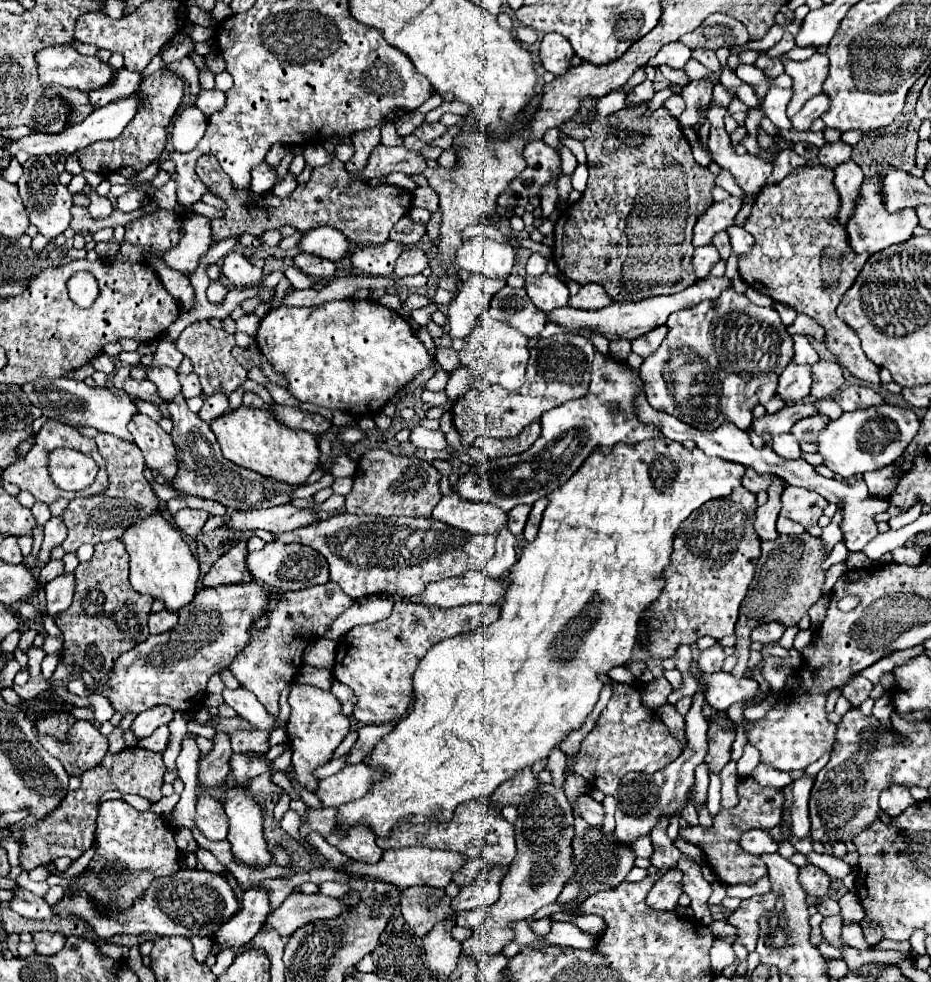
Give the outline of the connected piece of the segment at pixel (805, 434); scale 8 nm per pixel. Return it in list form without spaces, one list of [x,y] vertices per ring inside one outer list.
[[[812,415],[812,417],[806,417],[806,419],[800,419],[794,427],[792,427],[792,433],[798,437],[800,441],[800,449],[804,453],[816,453],[816,439],[818,439],[818,433],[820,429],[824,429],[824,425],[828,423],[830,419],[826,415]]]

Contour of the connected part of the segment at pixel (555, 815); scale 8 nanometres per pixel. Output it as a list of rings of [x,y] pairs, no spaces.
[[[538,781],[538,787],[520,801],[514,827],[518,853],[500,883],[500,899],[484,909],[460,911],[456,917],[460,925],[472,927],[472,937],[462,943],[462,951],[476,961],[492,959],[506,943],[514,941],[514,931],[508,929],[512,921],[528,919],[540,907],[554,903],[566,881],[572,877],[574,817],[562,787]]]

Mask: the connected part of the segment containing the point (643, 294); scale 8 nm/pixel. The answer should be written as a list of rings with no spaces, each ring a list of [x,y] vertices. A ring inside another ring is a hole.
[[[646,105],[622,109],[600,125],[596,125],[596,121],[590,125],[578,125],[576,119],[560,127],[562,133],[572,135],[584,143],[590,177],[580,201],[568,205],[556,221],[554,263],[568,279],[578,283],[600,283],[614,301],[624,303],[672,295],[698,281],[692,269],[692,229],[696,219],[712,205],[710,191],[714,187],[714,175],[708,167],[702,167],[694,161],[690,143],[686,141],[680,123],[664,107],[660,107],[650,119],[642,117],[644,109]],[[616,129],[640,133],[644,135],[644,143],[624,145],[614,135]]]

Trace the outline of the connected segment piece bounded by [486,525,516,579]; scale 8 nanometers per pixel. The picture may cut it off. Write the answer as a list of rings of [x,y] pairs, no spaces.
[[[506,525],[500,529],[498,537],[496,537],[496,555],[494,559],[488,563],[486,573],[492,579],[500,579],[514,563],[516,563],[516,553],[514,553],[514,535],[506,529]]]

